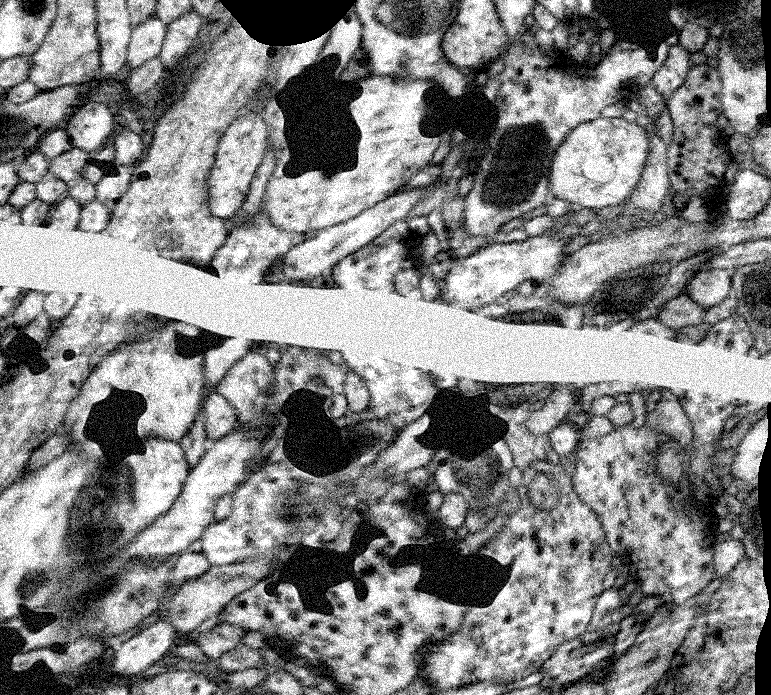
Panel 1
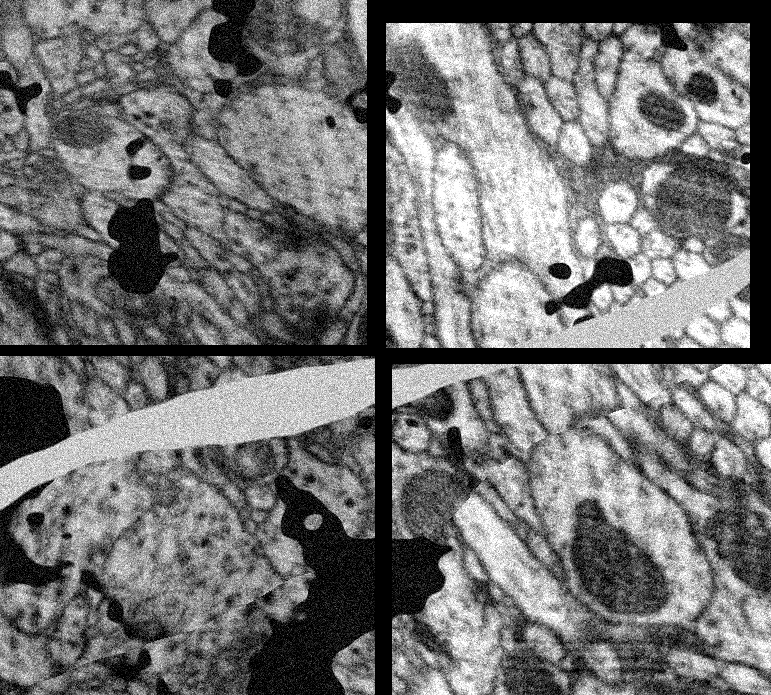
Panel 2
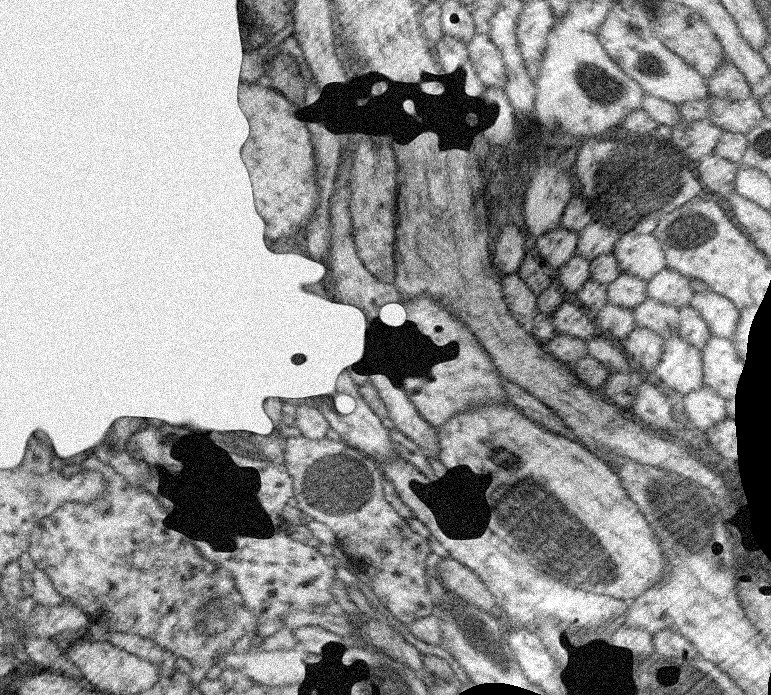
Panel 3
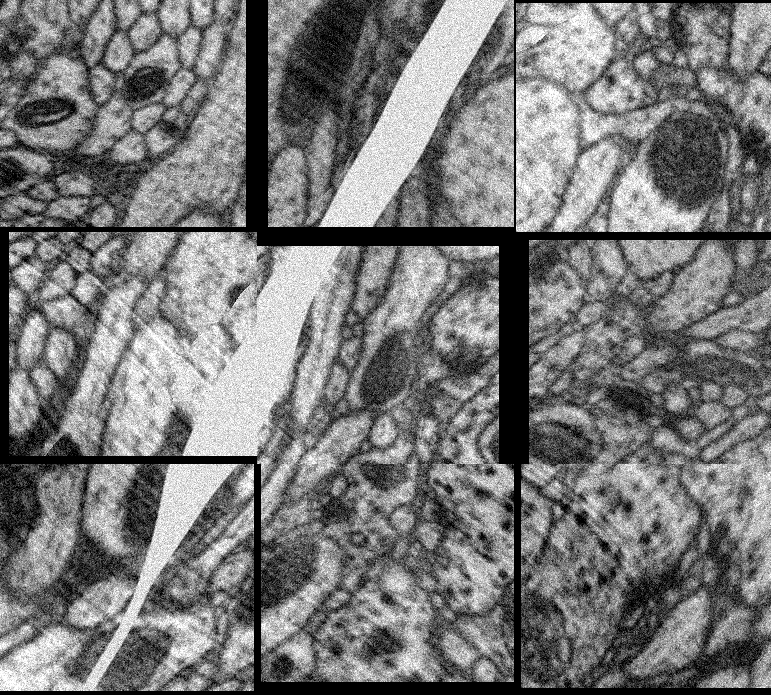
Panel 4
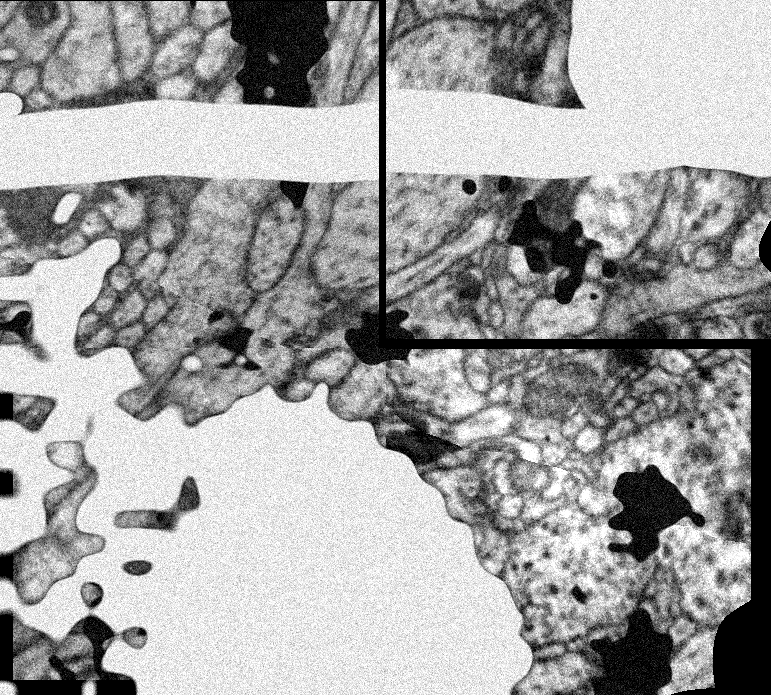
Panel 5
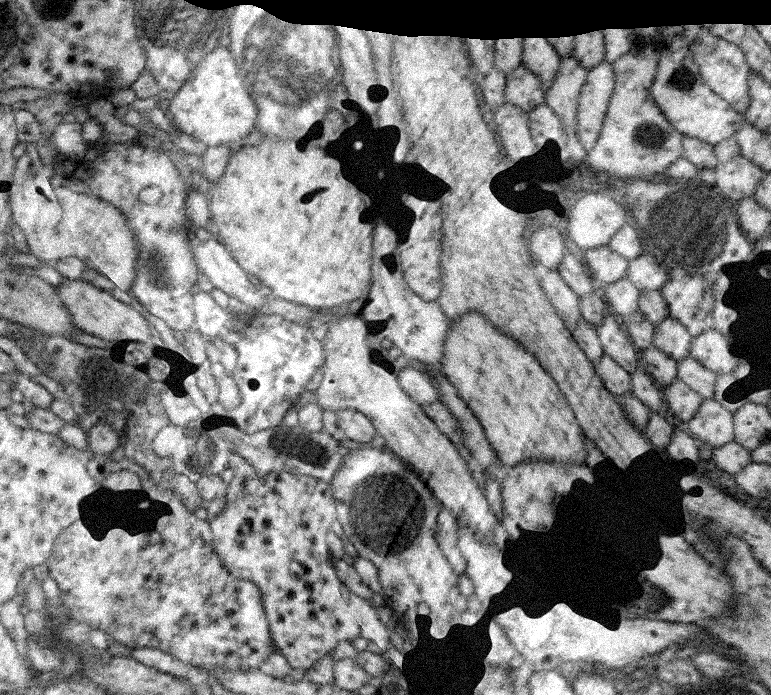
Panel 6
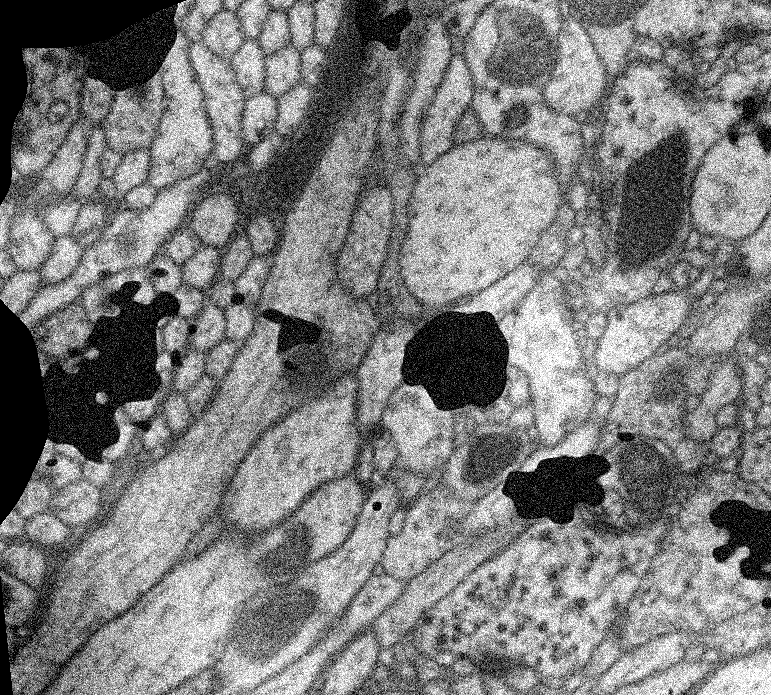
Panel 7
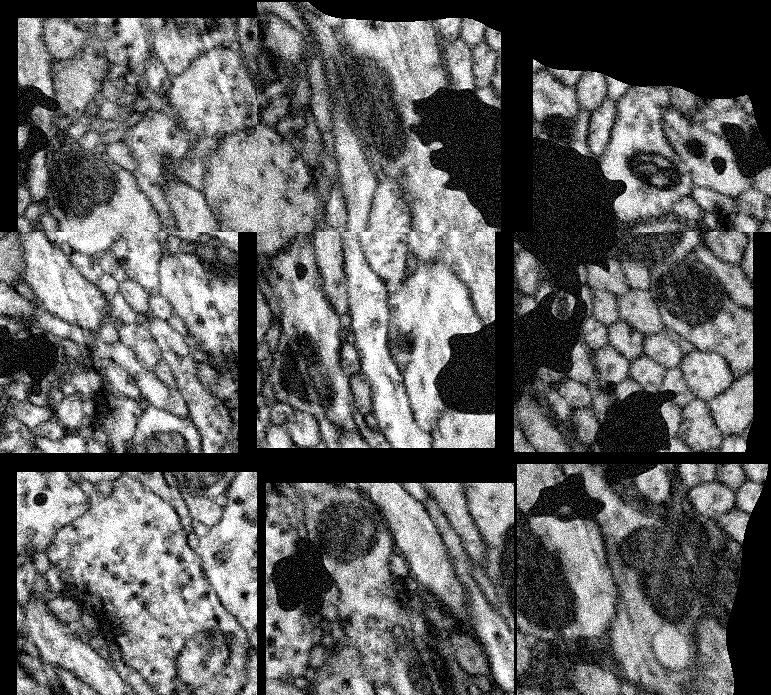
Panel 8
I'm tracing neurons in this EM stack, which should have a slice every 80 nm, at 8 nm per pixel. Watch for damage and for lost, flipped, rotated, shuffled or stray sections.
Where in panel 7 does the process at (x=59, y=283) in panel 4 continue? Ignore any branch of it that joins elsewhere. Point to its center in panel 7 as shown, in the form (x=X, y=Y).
(x=211, y=325)

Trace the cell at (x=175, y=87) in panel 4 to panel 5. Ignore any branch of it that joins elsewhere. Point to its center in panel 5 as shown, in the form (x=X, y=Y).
(x=213, y=6)

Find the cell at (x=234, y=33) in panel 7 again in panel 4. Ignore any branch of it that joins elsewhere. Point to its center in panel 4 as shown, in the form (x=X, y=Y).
(x=119, y=54)

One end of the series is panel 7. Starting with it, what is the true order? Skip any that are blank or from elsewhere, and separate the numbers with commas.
7, 1, 5, 6, 3, 2, 8, 4

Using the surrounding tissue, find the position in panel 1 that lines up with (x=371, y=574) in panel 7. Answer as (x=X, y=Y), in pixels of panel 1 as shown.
(x=187, y=550)

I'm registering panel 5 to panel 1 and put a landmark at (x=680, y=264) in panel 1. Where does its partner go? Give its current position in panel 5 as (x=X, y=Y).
(x=690, y=313)

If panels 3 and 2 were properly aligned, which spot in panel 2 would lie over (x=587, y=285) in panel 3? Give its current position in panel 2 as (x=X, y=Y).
(x=651, y=278)

